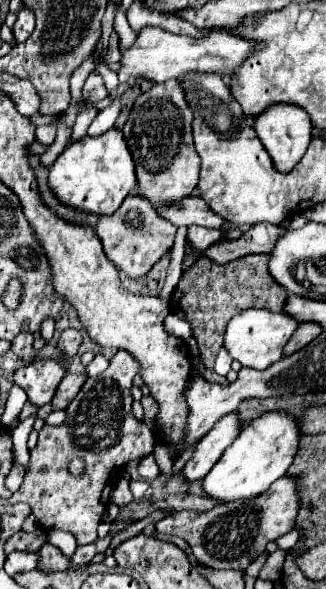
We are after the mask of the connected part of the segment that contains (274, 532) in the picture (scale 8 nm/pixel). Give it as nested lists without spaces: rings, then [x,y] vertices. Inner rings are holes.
[[[284,476],[276,480],[264,494],[246,500],[232,500],[224,504],[216,504],[208,512],[174,512],[156,522],[156,530],[168,536],[184,538],[192,554],[200,564],[210,568],[234,568],[246,570],[246,566],[264,552],[270,540],[278,540],[288,534],[300,512],[300,496],[298,496],[298,480],[292,476]]]

